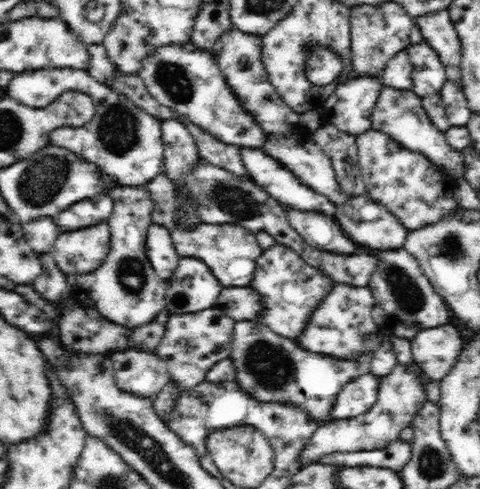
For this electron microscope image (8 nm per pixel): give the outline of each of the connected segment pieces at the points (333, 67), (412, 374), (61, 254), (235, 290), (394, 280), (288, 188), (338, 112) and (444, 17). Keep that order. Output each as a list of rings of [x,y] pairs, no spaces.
[[[328,47],[320,48],[320,52],[316,52],[316,56],[307,61],[306,75],[312,84],[326,87],[340,78],[341,62],[336,60],[336,56],[332,56],[332,50],[328,50]]]
[[[412,361],[408,365],[396,364],[388,376],[379,380],[379,394],[374,406],[364,414],[344,419],[332,420],[326,426],[318,427],[311,442],[307,444],[300,456],[300,469],[307,468],[319,459],[336,452],[363,452],[383,450],[394,440],[399,439],[400,433],[410,427],[418,412],[428,402],[424,387],[418,381],[418,375],[424,376],[422,365]]]
[[[93,225],[76,232],[64,232],[50,254],[66,275],[83,275],[95,271],[108,256],[111,233],[109,225]]]
[[[249,286],[224,287],[217,307],[236,320],[256,320],[264,312],[263,295]]]
[[[384,250],[379,254],[379,266],[367,287],[371,289],[377,304],[385,312],[385,327],[396,336],[411,339],[420,331],[444,326],[450,322],[450,310],[442,296],[435,291],[419,262],[411,255],[398,250]]]
[[[240,147],[240,156],[246,167],[248,176],[250,176],[259,187],[262,187],[274,200],[277,200],[283,205],[283,208],[287,206],[287,208],[293,208],[300,212],[310,212],[310,210],[314,210],[329,217],[335,214],[337,206],[330,201],[327,196],[305,185],[291,169],[276,160],[275,157],[268,156],[267,153],[261,149],[252,147]]]
[[[374,76],[349,78],[336,86],[334,93],[322,107],[338,130],[358,136],[371,128],[371,112],[384,84]]]
[[[447,10],[429,13],[415,18],[415,23],[420,28],[423,40],[436,51],[438,57],[446,67],[447,81],[462,88],[460,50],[461,42],[453,27],[451,17]]]

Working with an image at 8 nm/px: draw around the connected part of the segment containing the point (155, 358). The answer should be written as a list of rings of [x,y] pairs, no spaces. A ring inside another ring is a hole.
[[[128,348],[109,355],[116,386],[125,393],[152,398],[170,382],[166,362],[155,353]]]

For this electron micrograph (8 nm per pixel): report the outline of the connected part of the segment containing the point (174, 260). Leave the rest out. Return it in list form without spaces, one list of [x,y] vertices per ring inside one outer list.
[[[152,224],[148,228],[147,257],[162,280],[169,279],[181,259],[174,247],[171,230],[164,225]]]

